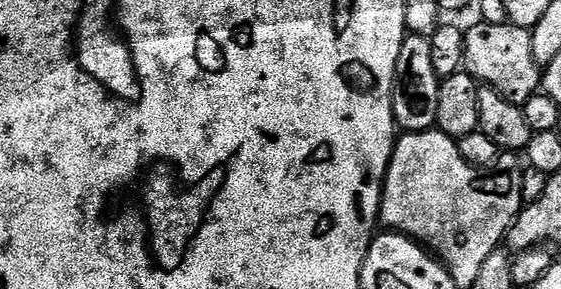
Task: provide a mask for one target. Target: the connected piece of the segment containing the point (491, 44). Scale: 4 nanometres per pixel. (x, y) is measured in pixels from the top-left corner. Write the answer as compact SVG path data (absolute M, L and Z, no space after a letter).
M509 23L477 24L465 30L465 72L471 73L475 81L485 88L495 89L501 97L508 99L513 105L526 105L528 99L532 99L532 95L539 92L544 72L543 66L536 63L536 55L532 55L531 30L521 29Z

